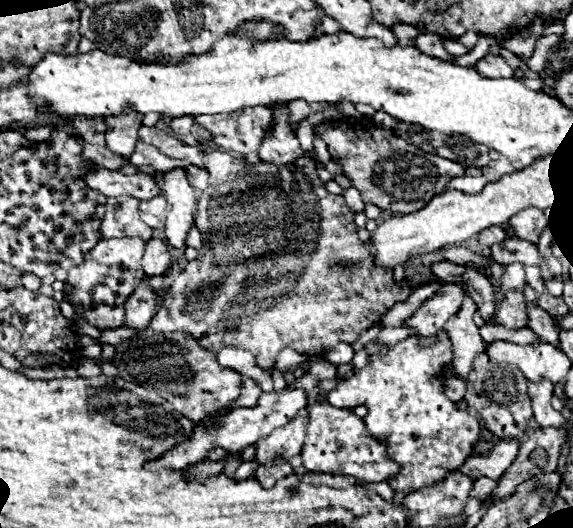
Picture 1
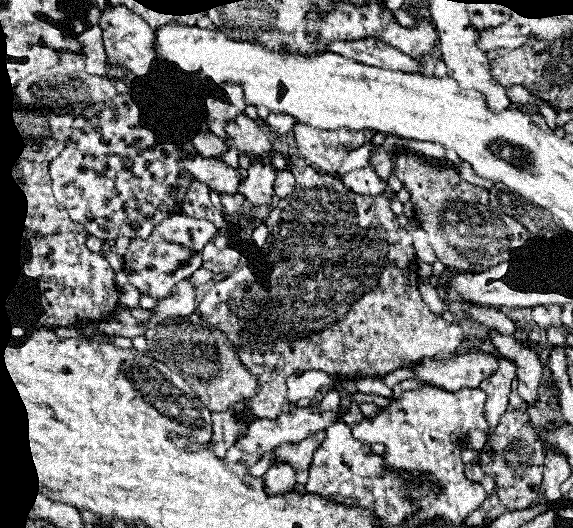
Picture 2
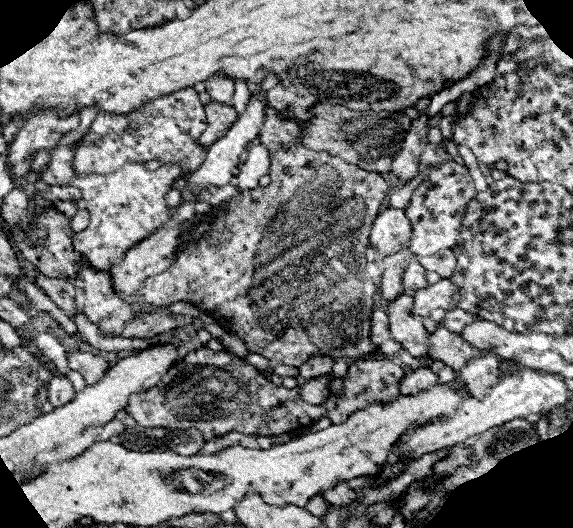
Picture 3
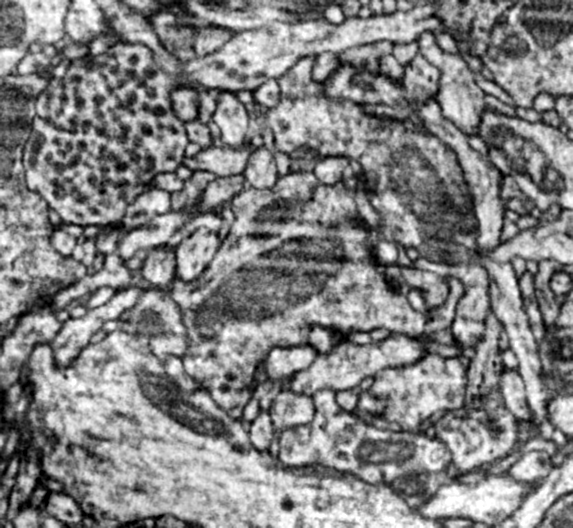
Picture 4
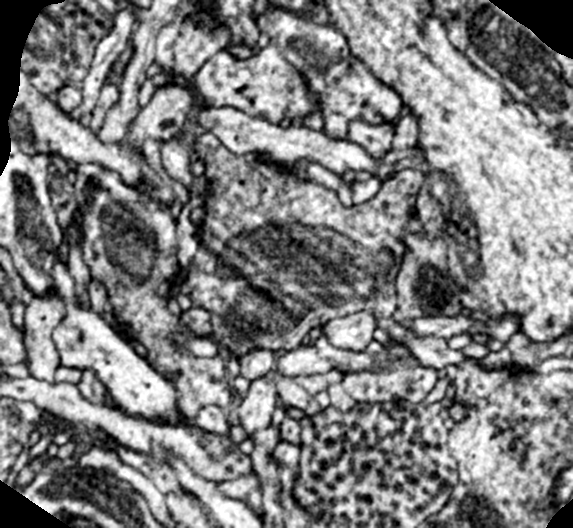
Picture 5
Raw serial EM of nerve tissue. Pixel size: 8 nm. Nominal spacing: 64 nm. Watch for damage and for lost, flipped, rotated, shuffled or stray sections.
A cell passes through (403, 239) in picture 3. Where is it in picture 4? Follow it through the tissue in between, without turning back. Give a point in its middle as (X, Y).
(195, 254)

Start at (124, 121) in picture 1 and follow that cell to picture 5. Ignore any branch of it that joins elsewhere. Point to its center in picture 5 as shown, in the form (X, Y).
(247, 488)

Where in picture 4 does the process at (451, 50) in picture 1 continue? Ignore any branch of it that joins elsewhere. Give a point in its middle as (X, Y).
(545, 102)

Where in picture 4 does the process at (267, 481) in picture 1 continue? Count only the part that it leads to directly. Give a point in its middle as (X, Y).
(262, 433)

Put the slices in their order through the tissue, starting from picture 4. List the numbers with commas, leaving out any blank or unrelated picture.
4, 5, 3, 2, 1

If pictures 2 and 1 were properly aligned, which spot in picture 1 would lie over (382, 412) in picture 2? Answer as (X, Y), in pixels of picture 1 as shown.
(358, 373)

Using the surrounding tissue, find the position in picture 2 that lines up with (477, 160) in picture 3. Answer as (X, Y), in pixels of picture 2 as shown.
(111, 268)

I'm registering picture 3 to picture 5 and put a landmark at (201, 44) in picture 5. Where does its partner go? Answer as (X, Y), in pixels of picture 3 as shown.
(60, 251)

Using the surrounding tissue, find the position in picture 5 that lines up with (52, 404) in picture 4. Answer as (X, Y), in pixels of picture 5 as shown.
(559, 279)

